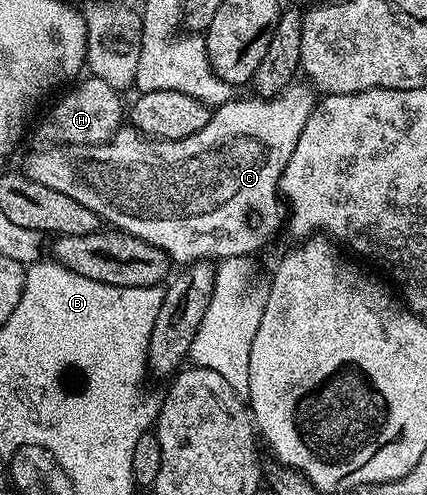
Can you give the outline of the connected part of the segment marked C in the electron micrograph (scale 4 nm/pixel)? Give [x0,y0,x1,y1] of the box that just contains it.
[26,79,318,263]

